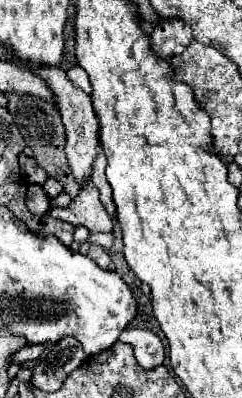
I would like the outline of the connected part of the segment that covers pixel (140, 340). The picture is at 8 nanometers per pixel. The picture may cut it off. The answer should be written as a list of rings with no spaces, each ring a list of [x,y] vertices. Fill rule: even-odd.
[[[125,328],[119,336],[121,342],[129,342],[135,350],[137,362],[143,368],[155,368],[159,364],[163,364],[165,360],[165,352],[163,352],[163,344],[157,338],[157,334],[153,334],[151,330],[137,330],[137,328]]]

